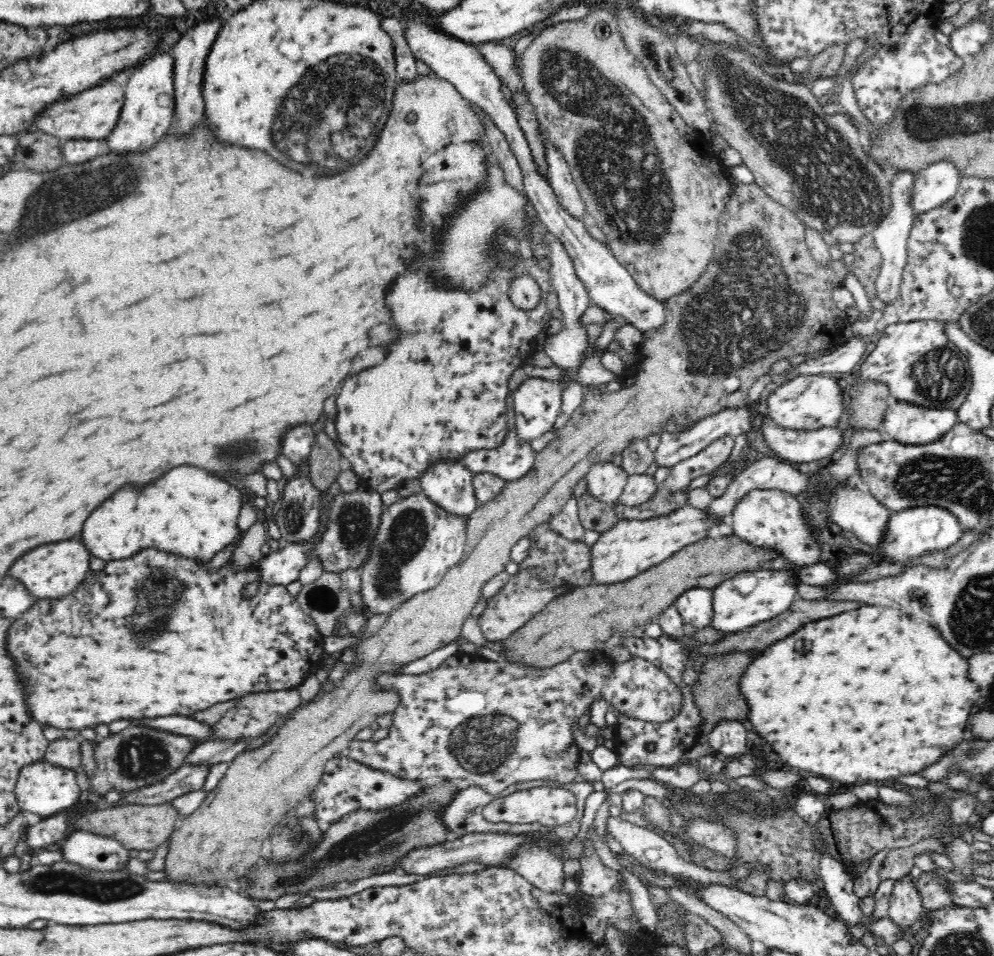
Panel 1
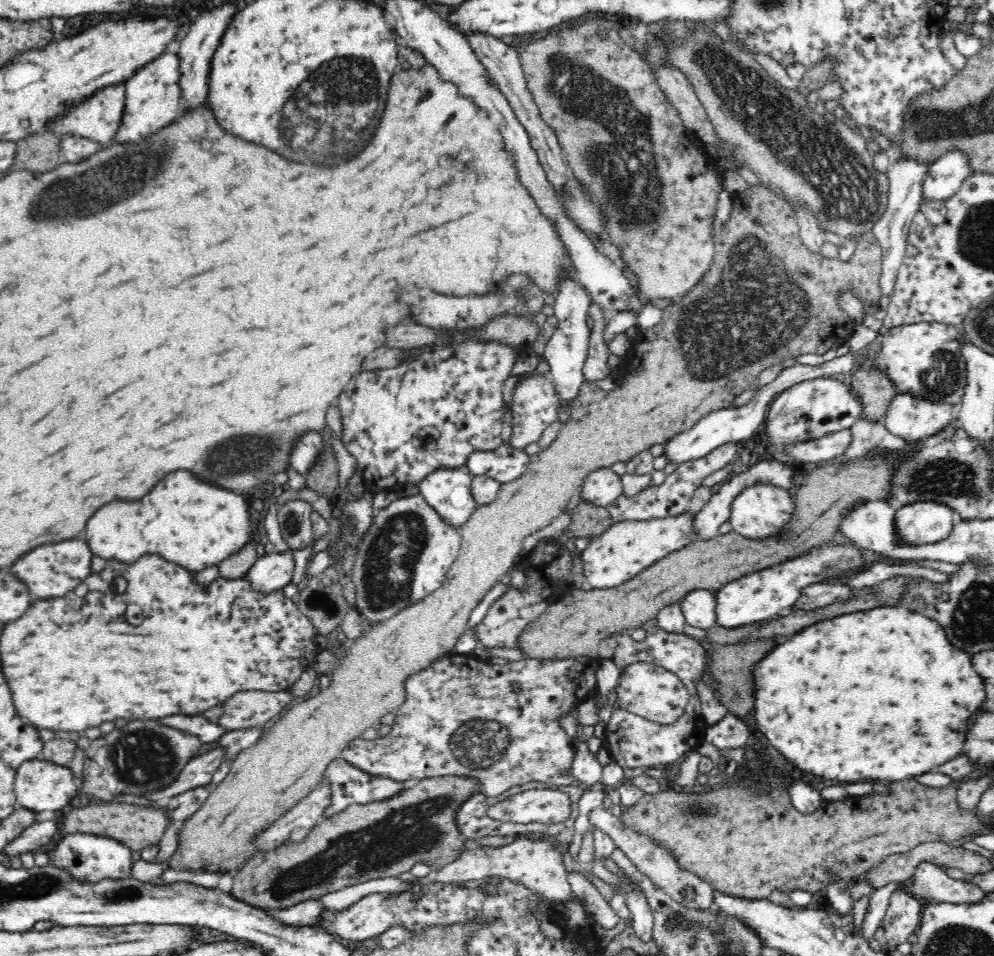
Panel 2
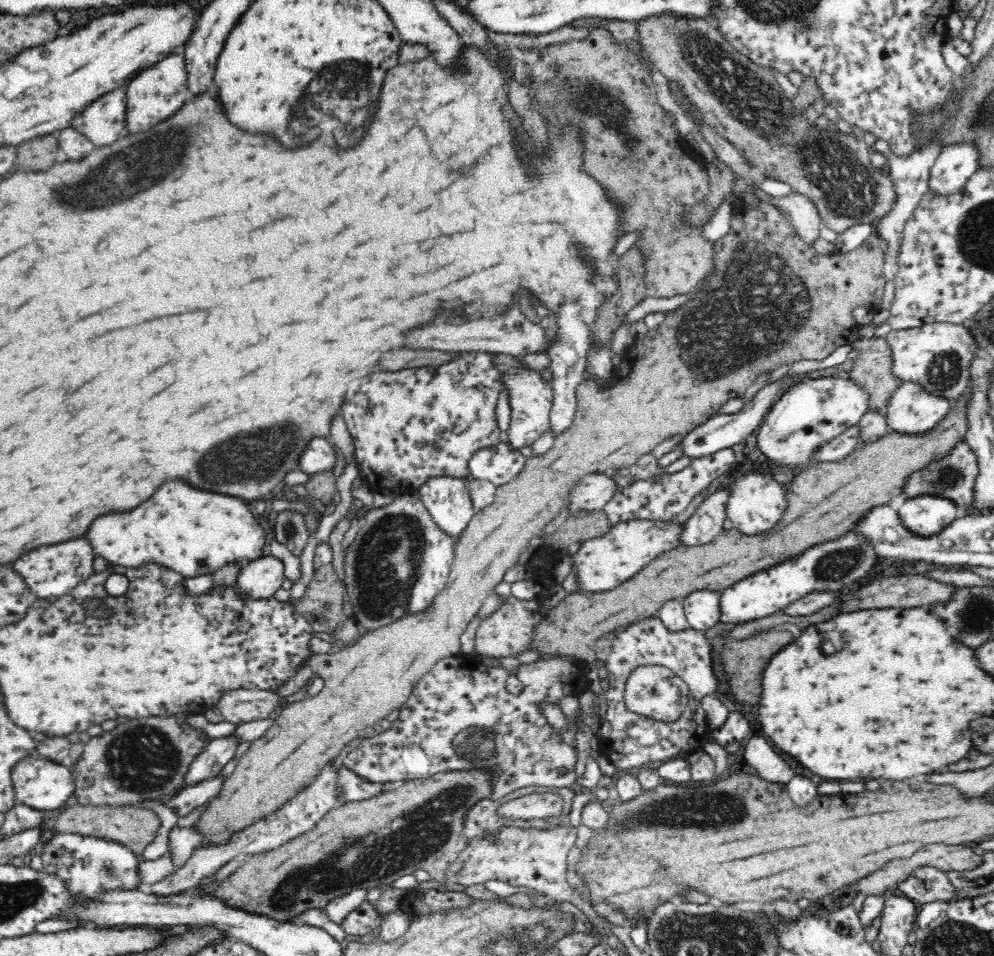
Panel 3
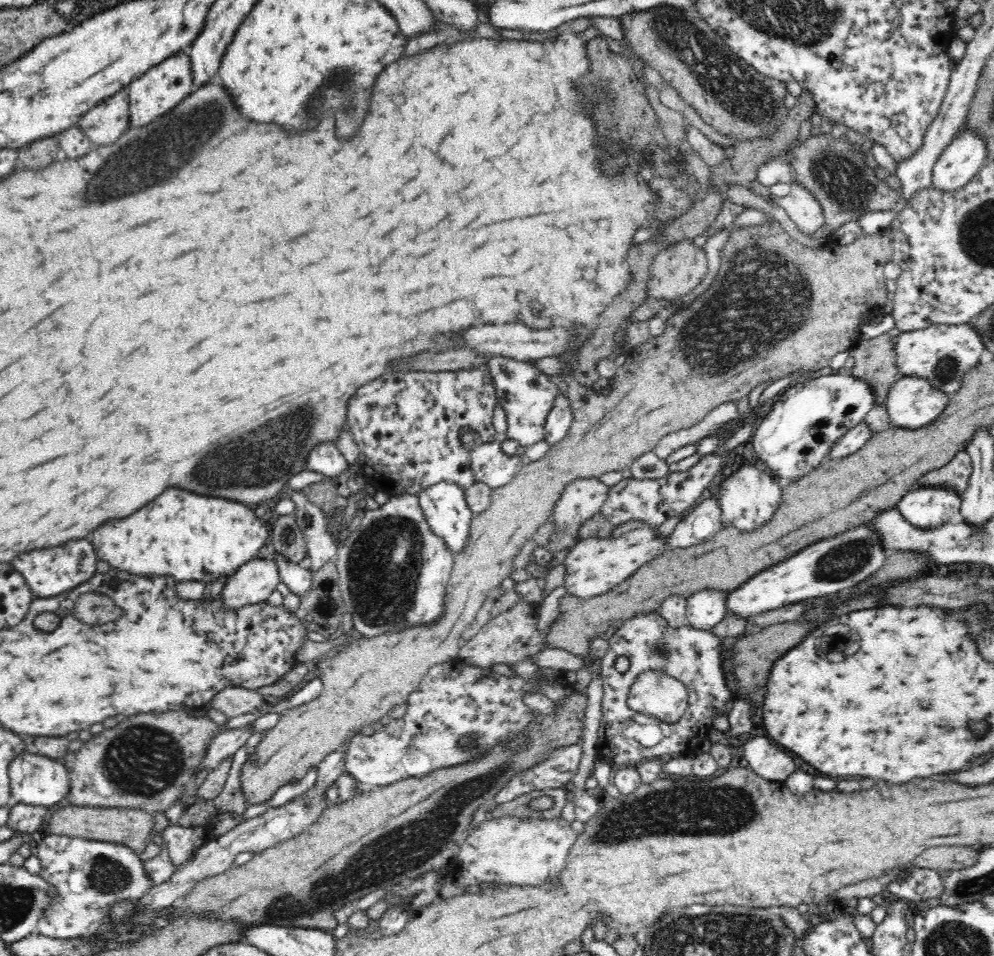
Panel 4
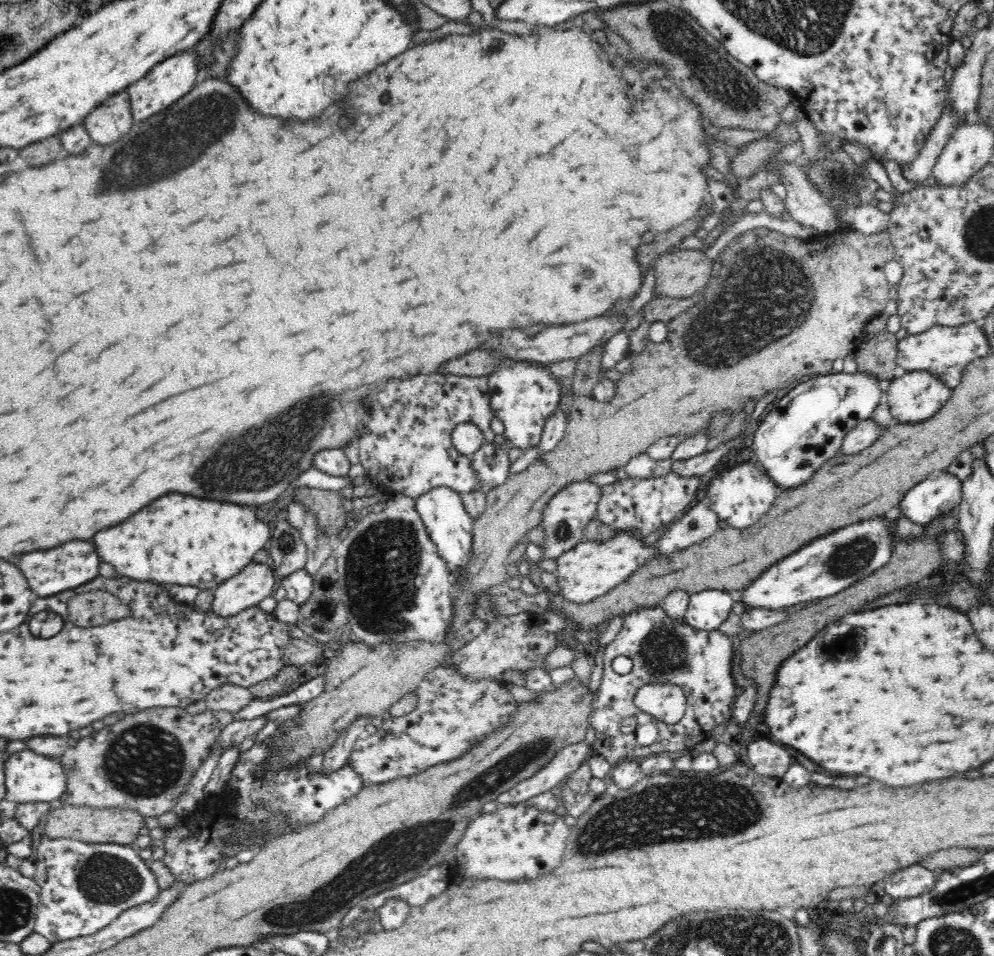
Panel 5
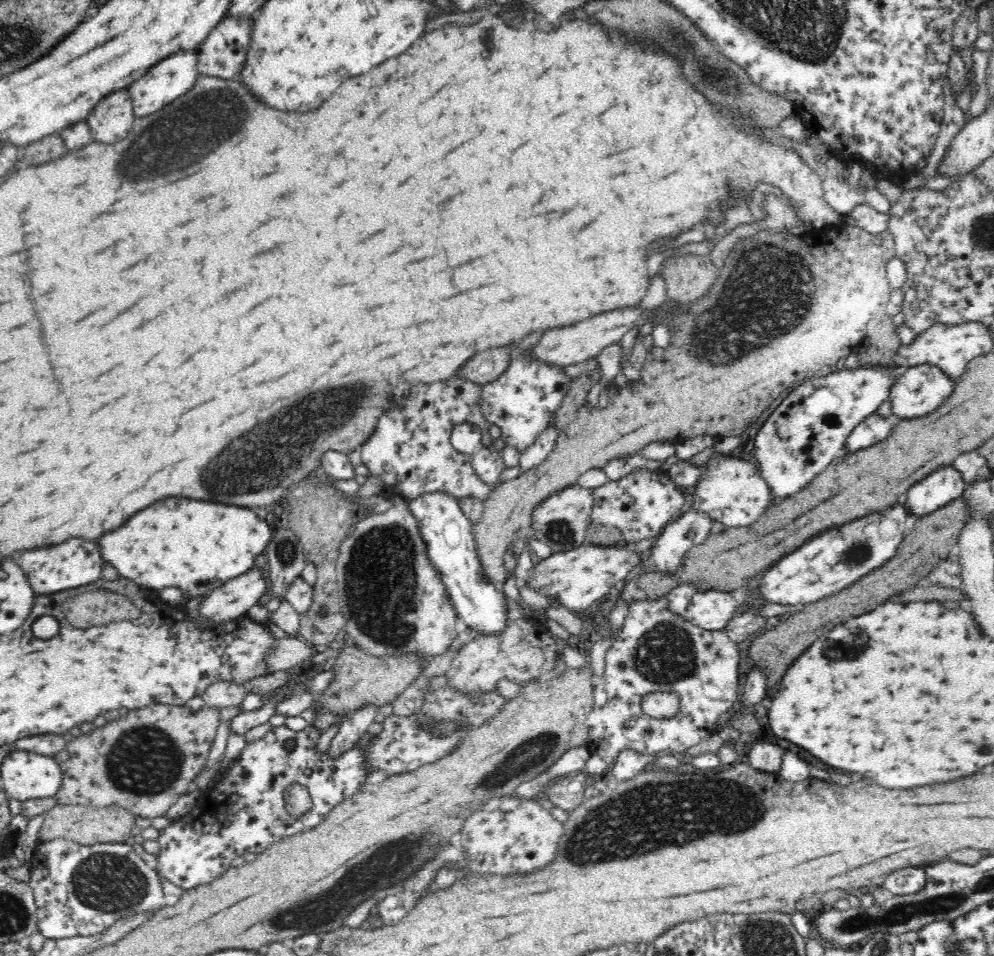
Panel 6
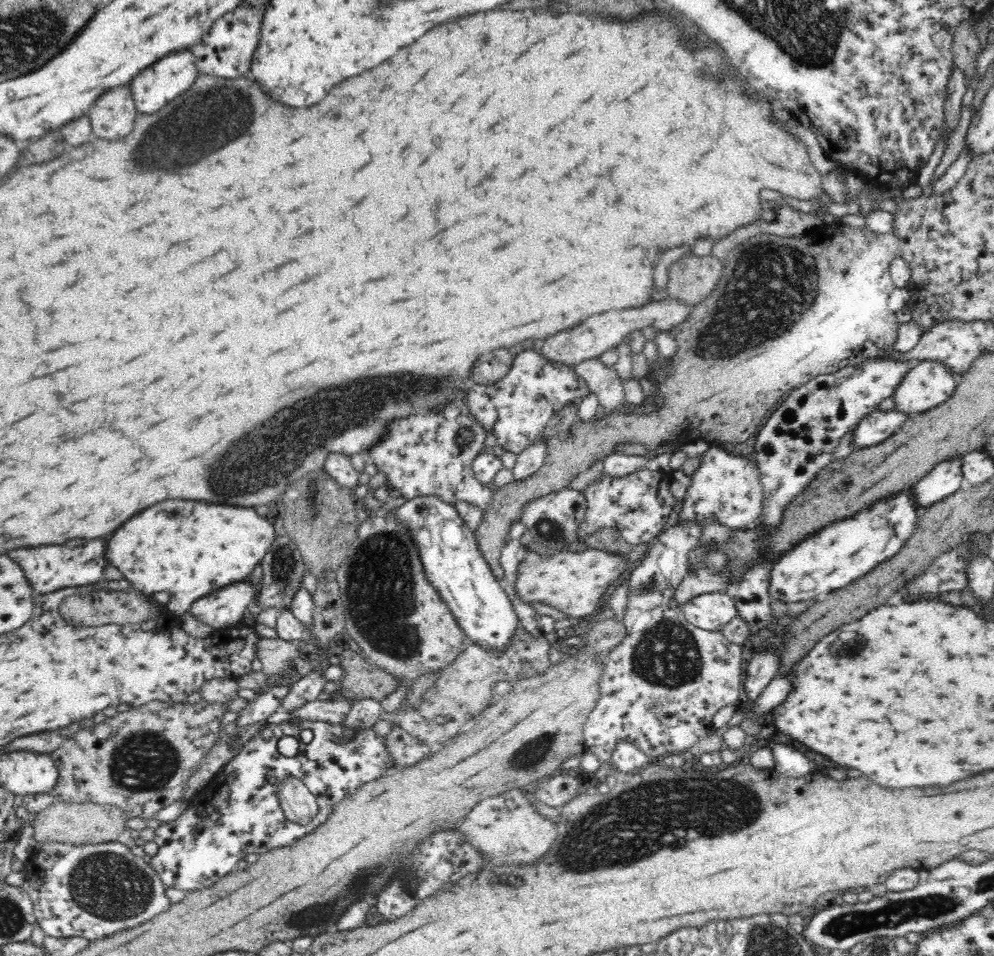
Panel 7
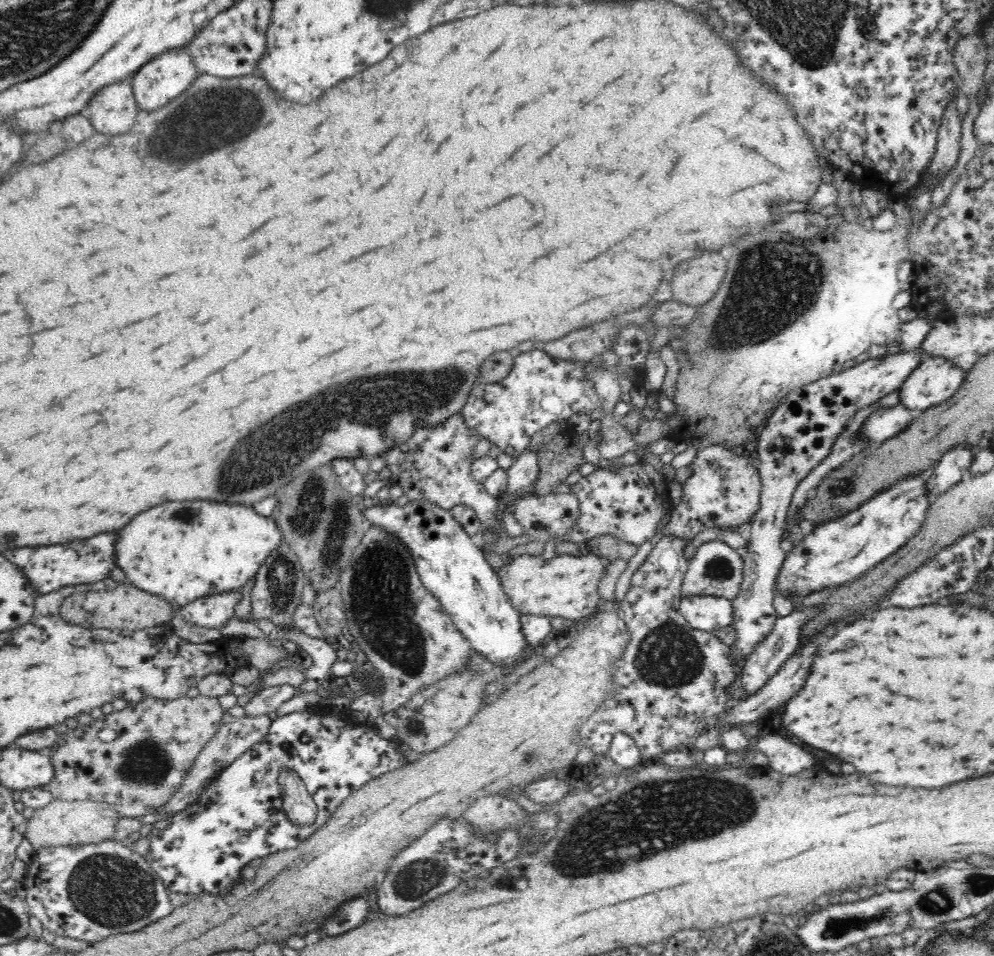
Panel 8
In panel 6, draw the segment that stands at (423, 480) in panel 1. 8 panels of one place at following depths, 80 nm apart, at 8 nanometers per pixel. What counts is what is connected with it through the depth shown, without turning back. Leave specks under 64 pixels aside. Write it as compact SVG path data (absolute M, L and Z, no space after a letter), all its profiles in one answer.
M444 492L426 493L407 500L406 507L418 523L420 537L426 545L428 561L438 571L438 577L446 587L446 595L456 616L467 628L474 630L476 636L499 635L514 614L508 608L508 599L502 588L490 582L483 571L472 523L462 513L458 500Z

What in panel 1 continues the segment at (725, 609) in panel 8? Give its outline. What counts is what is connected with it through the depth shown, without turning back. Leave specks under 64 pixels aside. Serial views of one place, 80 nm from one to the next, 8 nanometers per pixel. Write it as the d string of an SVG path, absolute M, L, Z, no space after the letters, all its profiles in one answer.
M688 589L676 599L675 605L686 622L699 629L710 626L713 619L713 589Z

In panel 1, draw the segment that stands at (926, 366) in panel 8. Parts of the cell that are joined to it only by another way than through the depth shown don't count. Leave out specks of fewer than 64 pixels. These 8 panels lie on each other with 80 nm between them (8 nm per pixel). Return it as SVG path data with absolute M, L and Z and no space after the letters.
M896 400L886 409L882 427L891 440L924 445L938 441L956 423L958 417L953 408L928 408Z

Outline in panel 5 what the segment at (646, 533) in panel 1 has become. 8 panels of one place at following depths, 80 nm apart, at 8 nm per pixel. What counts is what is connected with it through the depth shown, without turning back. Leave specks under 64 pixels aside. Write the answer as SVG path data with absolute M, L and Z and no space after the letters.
M617 532L607 541L583 540L573 549L554 558L556 562L558 594L570 603L586 604L605 595L637 571L658 552L656 544L646 547L642 538L628 532Z

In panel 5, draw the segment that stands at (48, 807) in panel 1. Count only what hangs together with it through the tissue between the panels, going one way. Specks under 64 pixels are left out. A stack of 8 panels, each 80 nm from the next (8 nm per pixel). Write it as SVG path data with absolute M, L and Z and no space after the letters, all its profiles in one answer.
M30 749L11 754L4 762L5 798L17 803L58 800L67 788L62 765L56 758L39 755Z

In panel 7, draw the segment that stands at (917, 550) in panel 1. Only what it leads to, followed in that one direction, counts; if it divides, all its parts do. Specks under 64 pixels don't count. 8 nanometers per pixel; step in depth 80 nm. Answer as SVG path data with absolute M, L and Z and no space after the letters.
M961 457L942 460L915 484L913 493L923 510L960 488L963 478Z

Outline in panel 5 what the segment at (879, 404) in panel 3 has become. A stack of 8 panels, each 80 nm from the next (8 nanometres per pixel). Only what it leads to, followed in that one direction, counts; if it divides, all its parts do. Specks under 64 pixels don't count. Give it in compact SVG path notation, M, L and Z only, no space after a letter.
M894 333L886 338L870 338L853 354L857 370L875 374L884 383L891 380L899 373L897 344L898 338L894 338Z

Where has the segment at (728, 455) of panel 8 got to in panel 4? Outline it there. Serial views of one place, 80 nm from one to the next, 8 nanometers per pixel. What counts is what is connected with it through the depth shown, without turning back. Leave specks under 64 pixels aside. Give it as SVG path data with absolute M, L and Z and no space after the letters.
M745 465L727 474L714 496L718 499L722 518L728 520L732 524L731 526L750 532L756 530L758 526L766 524L766 520L772 518L772 514L776 512L776 508L780 504L782 487L783 484L777 482L777 479L771 475L761 472L753 465Z

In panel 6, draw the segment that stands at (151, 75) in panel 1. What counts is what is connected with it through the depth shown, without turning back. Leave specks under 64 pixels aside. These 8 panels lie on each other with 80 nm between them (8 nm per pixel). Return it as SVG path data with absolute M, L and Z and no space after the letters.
M194 50L178 51L168 56L168 58L157 62L154 66L150 67L150 70L142 78L134 80L126 88L132 99L135 116L148 116L164 108L173 100L186 94L194 86L200 75L197 69L197 56Z

